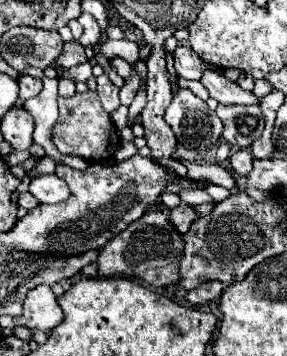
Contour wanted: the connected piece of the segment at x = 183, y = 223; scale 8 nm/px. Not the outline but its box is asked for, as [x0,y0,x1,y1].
[170,204,196,232]

